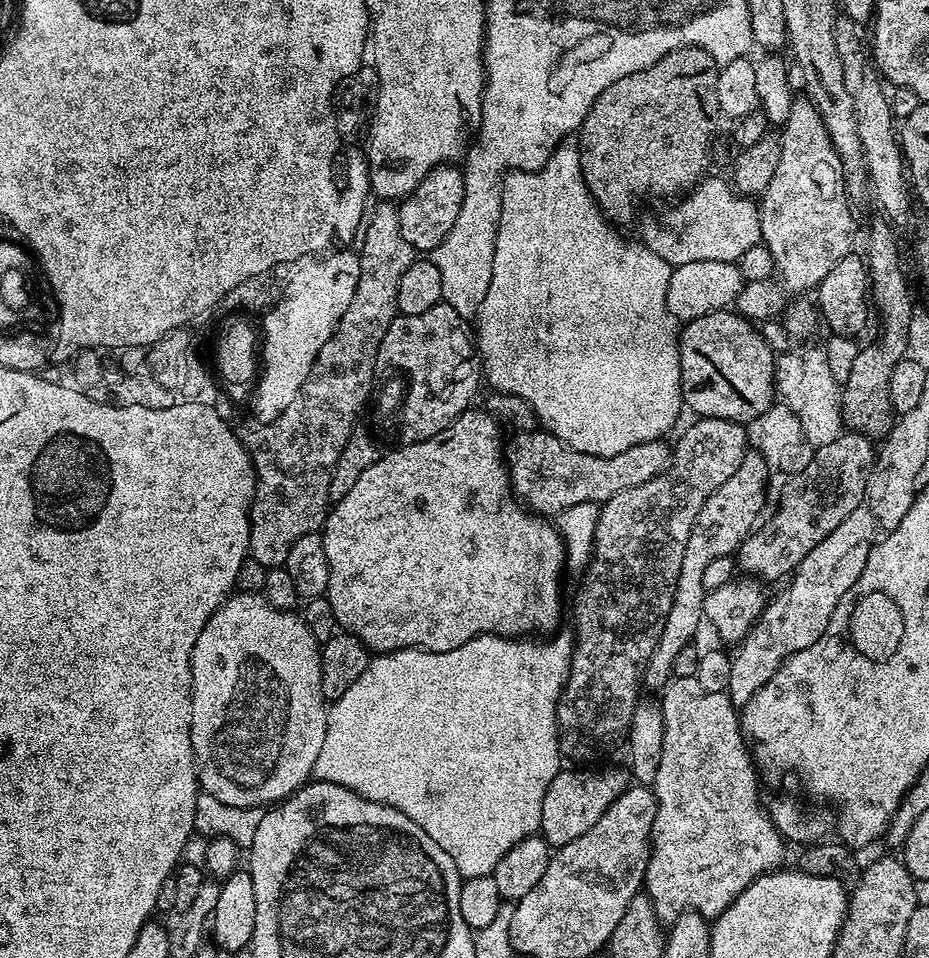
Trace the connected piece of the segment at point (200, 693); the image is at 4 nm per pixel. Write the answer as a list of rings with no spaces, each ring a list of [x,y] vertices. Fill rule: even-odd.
[[[237,591],[235,594],[229,595],[228,599],[221,604],[220,609],[206,622],[206,626],[202,626],[202,634],[198,634],[198,642],[194,642],[194,650],[192,651],[192,717],[190,718],[190,742],[192,743],[192,757],[196,760],[199,787],[203,791],[210,793],[214,798],[218,798],[218,802],[226,802],[226,806],[263,809],[265,806],[271,806],[281,800],[285,800],[287,796],[291,796],[293,792],[297,792],[302,785],[309,783],[312,771],[314,770],[314,762],[318,762],[318,754],[322,750],[322,741],[326,738],[326,718],[328,717],[329,710],[329,705],[326,703],[322,692],[321,645],[321,641],[316,640],[314,634],[310,634],[306,622],[295,611],[283,612],[282,610],[278,610],[274,606],[270,606],[270,602],[265,600],[263,595],[254,592]]]

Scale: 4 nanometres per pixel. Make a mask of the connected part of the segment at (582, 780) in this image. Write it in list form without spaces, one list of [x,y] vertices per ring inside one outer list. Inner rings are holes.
[[[561,769],[547,787],[542,802],[542,818],[540,819],[541,837],[552,848],[560,848],[568,842],[580,838],[602,818],[602,814],[630,786],[630,776],[623,769],[606,770],[604,772],[568,772]]]

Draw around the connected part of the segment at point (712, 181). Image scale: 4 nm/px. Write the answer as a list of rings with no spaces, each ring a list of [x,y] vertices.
[[[709,175],[700,181],[673,208],[648,216],[640,224],[640,236],[645,248],[673,268],[688,262],[736,262],[760,239],[760,209],[755,199],[741,196],[727,179]]]

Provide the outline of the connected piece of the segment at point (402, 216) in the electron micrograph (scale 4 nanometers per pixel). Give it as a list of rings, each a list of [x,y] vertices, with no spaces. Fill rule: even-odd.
[[[440,164],[422,182],[398,204],[398,226],[402,226],[402,238],[410,242],[417,254],[431,254],[450,234],[450,226],[458,218],[458,210],[462,210],[462,194],[464,193],[464,173],[459,167]]]

